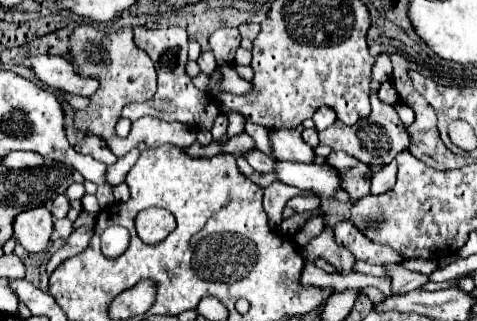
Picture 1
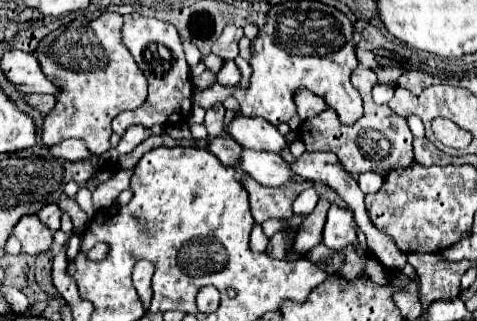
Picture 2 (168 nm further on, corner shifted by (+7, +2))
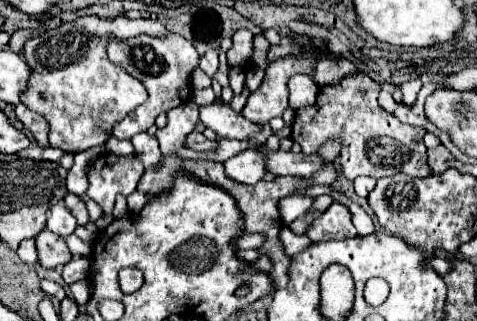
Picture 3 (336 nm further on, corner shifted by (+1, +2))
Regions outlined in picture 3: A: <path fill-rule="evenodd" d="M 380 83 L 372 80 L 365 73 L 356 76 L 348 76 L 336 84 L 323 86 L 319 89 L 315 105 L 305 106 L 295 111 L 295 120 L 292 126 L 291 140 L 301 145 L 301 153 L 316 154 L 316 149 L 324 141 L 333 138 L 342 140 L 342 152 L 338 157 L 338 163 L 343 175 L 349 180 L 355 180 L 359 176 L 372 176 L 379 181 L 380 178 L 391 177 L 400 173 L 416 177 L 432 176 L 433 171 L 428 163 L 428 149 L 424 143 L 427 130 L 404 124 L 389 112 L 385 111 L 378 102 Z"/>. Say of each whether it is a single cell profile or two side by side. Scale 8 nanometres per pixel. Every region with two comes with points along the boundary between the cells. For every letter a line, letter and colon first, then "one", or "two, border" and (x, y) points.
A: one

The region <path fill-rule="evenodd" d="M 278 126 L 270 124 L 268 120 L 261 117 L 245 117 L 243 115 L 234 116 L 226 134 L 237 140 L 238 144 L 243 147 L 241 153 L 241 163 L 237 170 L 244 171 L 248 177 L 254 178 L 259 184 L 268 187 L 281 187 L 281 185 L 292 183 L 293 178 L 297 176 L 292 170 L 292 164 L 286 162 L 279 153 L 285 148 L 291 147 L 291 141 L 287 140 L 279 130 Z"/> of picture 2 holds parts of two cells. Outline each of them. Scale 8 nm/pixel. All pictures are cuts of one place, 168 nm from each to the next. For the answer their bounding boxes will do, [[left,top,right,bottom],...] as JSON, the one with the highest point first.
[[226,115,291,154],[237,149,297,187]]

